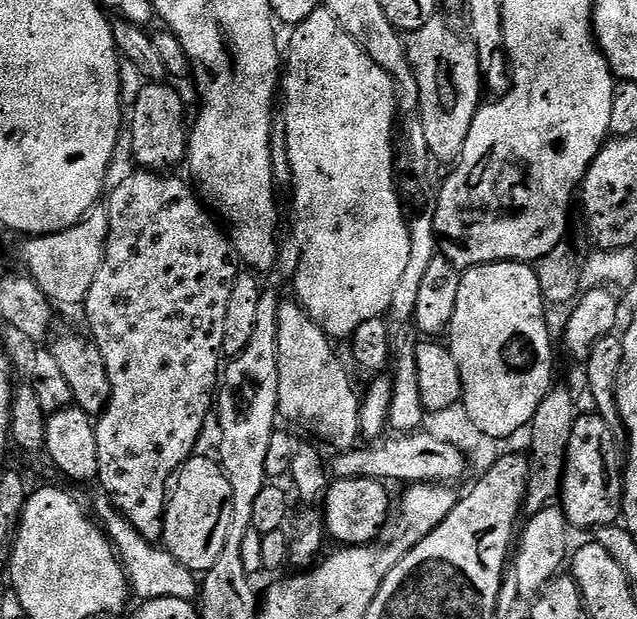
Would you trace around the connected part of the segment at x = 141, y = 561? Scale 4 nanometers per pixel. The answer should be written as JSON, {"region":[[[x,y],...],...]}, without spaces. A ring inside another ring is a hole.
{"region":[[[98,496],[96,520],[102,529],[105,530],[106,537],[109,538],[110,545],[113,546],[121,566],[125,568],[125,575],[129,579],[130,590],[134,594],[138,593],[141,601],[150,601],[151,599],[183,599],[184,601],[193,601],[199,593],[199,581],[195,574],[179,559],[175,559],[169,554],[169,550],[160,544],[143,539],[135,527],[111,504],[108,497]]]}

